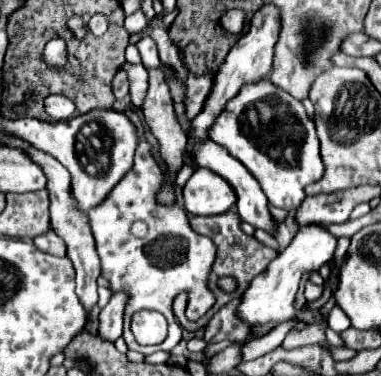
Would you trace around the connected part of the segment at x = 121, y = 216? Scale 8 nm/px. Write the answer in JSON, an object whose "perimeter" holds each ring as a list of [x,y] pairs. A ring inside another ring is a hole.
{"perimeter":[[[143,141],[139,147],[137,147],[137,153],[135,153],[135,165],[133,169],[119,181],[119,185],[109,193],[109,197],[93,207],[89,211],[89,223],[93,225],[93,237],[95,237],[95,243],[97,243],[97,253],[99,253],[99,259],[101,262],[101,275],[105,279],[109,279],[111,283],[111,291],[127,291],[131,297],[129,297],[129,303],[125,307],[125,325],[123,325],[123,339],[127,341],[127,347],[129,349],[135,349],[135,351],[141,351],[145,355],[151,355],[155,351],[171,351],[182,339],[182,330],[180,324],[174,317],[172,310],[173,299],[177,293],[185,291],[188,294],[188,304],[186,308],[186,316],[191,321],[197,321],[201,318],[209,309],[211,305],[215,303],[215,297],[213,293],[207,289],[207,275],[209,275],[209,269],[215,261],[215,251],[213,251],[213,241],[207,239],[207,237],[201,237],[197,235],[189,223],[187,223],[187,213],[185,209],[181,209],[179,205],[173,205],[173,207],[165,207],[165,205],[159,205],[157,199],[155,199],[155,193],[159,191],[163,183],[163,171],[161,167],[157,165],[157,161],[153,159],[151,155],[151,147],[147,141]],[[139,309],[153,309],[153,311],[159,311],[165,315],[165,319],[168,322],[168,334],[167,339],[161,343],[161,345],[153,345],[153,347],[143,347],[135,341],[129,325],[131,325],[131,315]]]}

